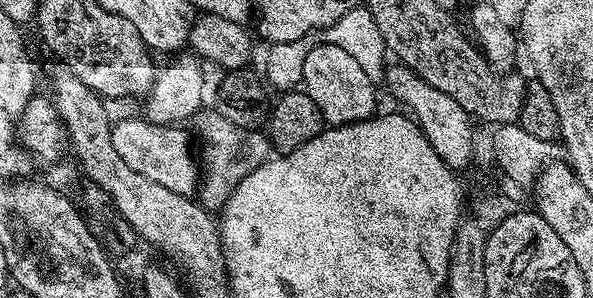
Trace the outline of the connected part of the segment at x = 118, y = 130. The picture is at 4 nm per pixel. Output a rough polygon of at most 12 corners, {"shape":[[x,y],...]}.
{"shape":[[116,120],[129,169],[192,196],[201,173],[185,129]]}

